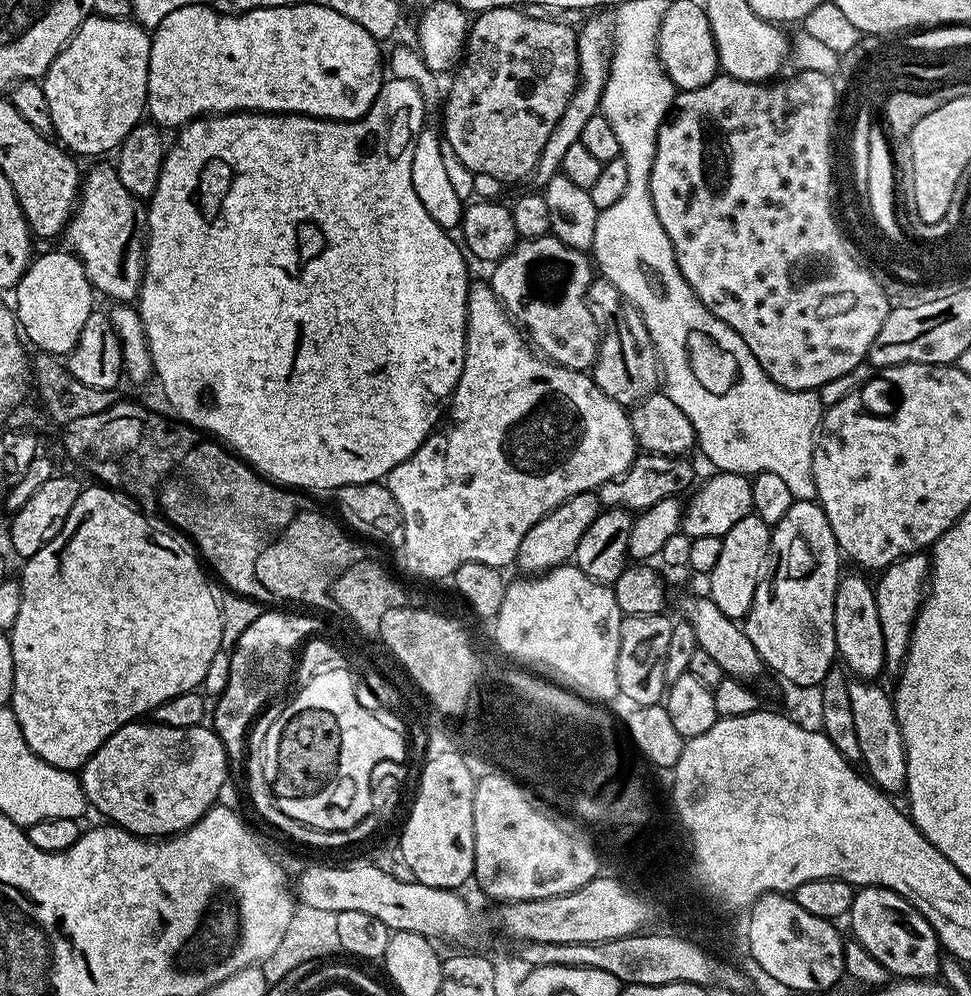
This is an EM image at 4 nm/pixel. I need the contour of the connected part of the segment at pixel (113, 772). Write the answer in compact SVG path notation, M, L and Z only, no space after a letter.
M133 722L122 726L110 738L106 738L106 742L102 746L98 746L96 753L89 758L83 768L79 769L78 775L80 785L86 794L89 805L93 809L97 808L105 816L103 818L105 821L115 824L117 828L124 828L126 831L131 832L133 836L141 838L167 838L185 832L190 826L197 824L214 807L217 801L219 801L216 799L219 798L220 791L224 788L224 783L230 780L228 755L218 738L218 734L212 731L211 727L179 728L178 726L162 726L155 722Z

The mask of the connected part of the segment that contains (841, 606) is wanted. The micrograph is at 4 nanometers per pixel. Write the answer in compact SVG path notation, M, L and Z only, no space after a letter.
M841 575L836 587L834 602L834 634L839 659L853 673L853 677L869 682L885 671L884 643L882 642L882 622L878 618L878 606L873 585L864 576Z

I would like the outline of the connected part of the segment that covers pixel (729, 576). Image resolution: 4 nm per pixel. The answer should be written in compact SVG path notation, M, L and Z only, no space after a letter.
M754 514L730 526L730 530L722 538L722 554L718 554L718 562L707 577L706 592L714 606L718 606L722 614L726 614L726 618L740 622L748 615L754 602L754 594L766 572L766 565L770 559L768 548L771 545L772 528Z

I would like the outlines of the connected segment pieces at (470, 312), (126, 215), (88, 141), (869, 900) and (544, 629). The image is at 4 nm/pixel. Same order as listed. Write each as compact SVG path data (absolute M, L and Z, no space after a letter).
M473 283L468 289L468 309L466 310L466 358L462 366L462 378L458 378L458 386L454 390L452 399L446 408L446 415L443 417L442 423L437 427L435 432L431 432L422 442L422 446L418 446L418 450L414 450L414 454L410 454L410 458L406 458L406 462L398 462L398 466L394 466L394 470L390 470L386 477L386 483L390 494L394 494L394 502L398 502L398 510L402 510L402 522L404 523L404 538L402 547L404 547L404 568L412 576L421 576L424 580L440 580L451 577L452 573L458 570L458 566L462 566L466 562L482 562L486 566L494 566L501 570L507 569L507 564L511 565L518 554L518 546L522 546L522 538L526 534L526 530L530 530L530 526L538 523L550 510L554 510L562 502L566 502L570 498L574 498L574 494L582 494L583 492L596 492L604 487L610 480L615 480L624 475L631 468L632 463L638 455L638 445L634 438L634 430L632 429L631 415L626 411L625 405L614 402L614 398L610 398L606 394L602 394L602 390L592 380L591 375L587 371L577 370L574 368L564 368L560 364L553 364L551 360L540 355L535 351L526 339L523 331L518 327L515 320L509 316L506 309L502 306L502 302L494 294L491 283L484 284Z
M96 162L89 172L82 176L80 194L76 207L64 226L62 240L65 240L67 251L73 252L79 260L84 261L86 278L92 283L93 289L100 292L112 302L132 302L139 297L140 287L144 281L144 250L148 231L148 213L142 201L130 194L126 186L122 186L122 178L118 178L115 167L111 163Z
M93 14L84 19L82 26L78 26L78 30L68 39L68 45L58 53L54 62L50 62L48 72L42 78L56 136L69 153L77 157L96 156L92 158L103 157L100 156L103 152L115 153L126 134L130 134L130 130L145 119L151 49L149 29L143 28L132 18L115 20Z
M861 888L856 893L850 921L852 920L851 935L888 972L889 977L902 980L930 980L940 975L942 949L940 939L934 934L930 922L906 902L894 890L885 888Z
M575 563L561 564L552 571L531 578L520 578L504 589L502 606L498 610L494 627L494 644L509 661L527 666L555 683L579 693L588 700L611 702L617 699L618 646L624 625L624 616L618 606L618 598L606 584L582 574Z

